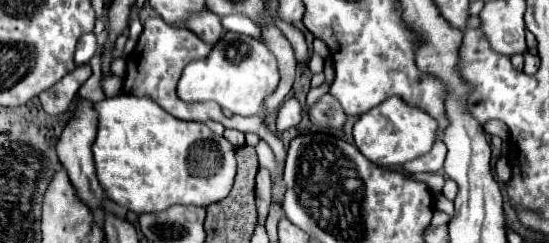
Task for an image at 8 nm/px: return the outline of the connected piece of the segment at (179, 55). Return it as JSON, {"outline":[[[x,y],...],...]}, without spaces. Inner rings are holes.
{"outline":[[[153,17],[145,21],[145,29],[133,49],[135,53],[131,53],[129,61],[127,61],[127,77],[125,77],[125,93],[131,95],[147,95],[151,97],[157,105],[161,105],[167,113],[175,115],[177,119],[185,119],[185,121],[219,121],[225,128],[233,128],[243,131],[243,127],[247,127],[247,131],[257,133],[263,141],[267,141],[277,157],[277,163],[281,165],[285,161],[285,151],[283,151],[283,143],[279,137],[275,137],[265,125],[261,117],[243,117],[233,115],[226,117],[223,115],[221,107],[209,101],[203,103],[187,103],[181,101],[177,95],[177,81],[181,77],[183,67],[191,61],[197,59],[205,59],[205,55],[209,55],[209,45],[205,41],[201,41],[197,35],[193,35],[189,29],[173,29],[169,27],[161,17]]]}

